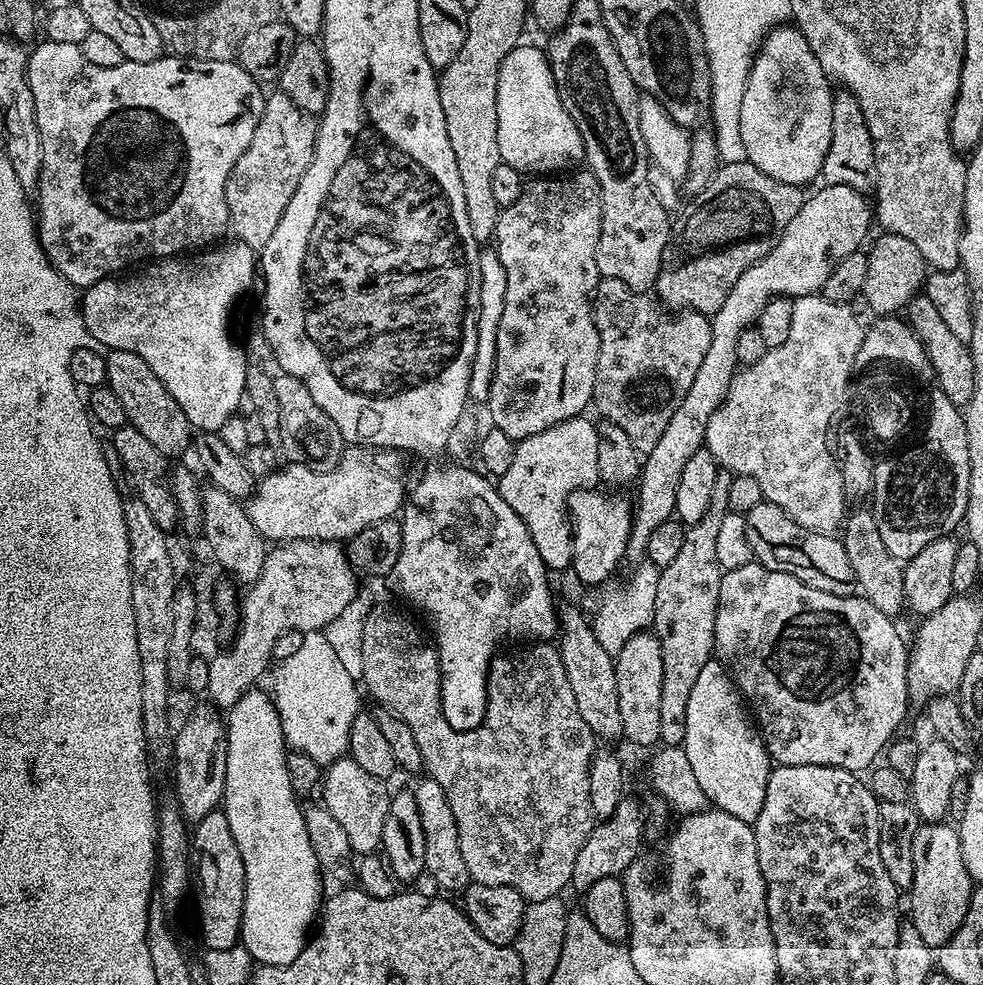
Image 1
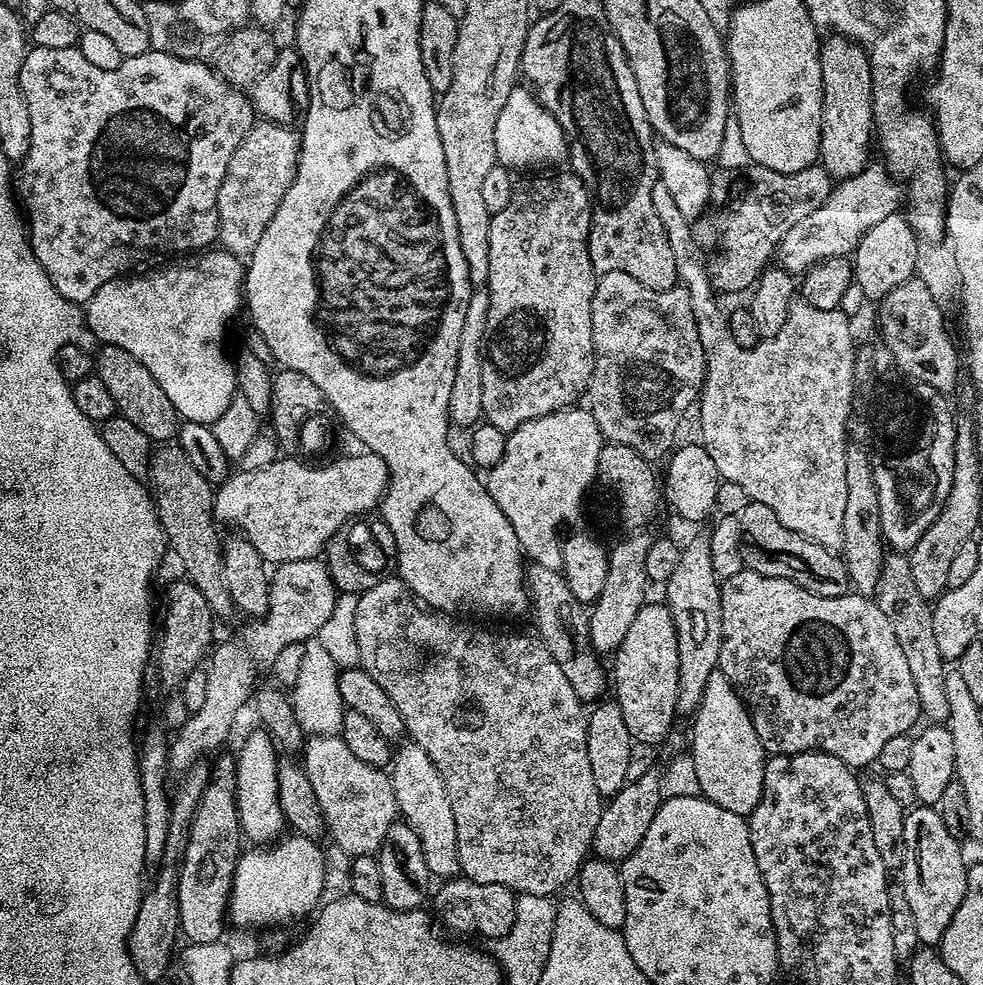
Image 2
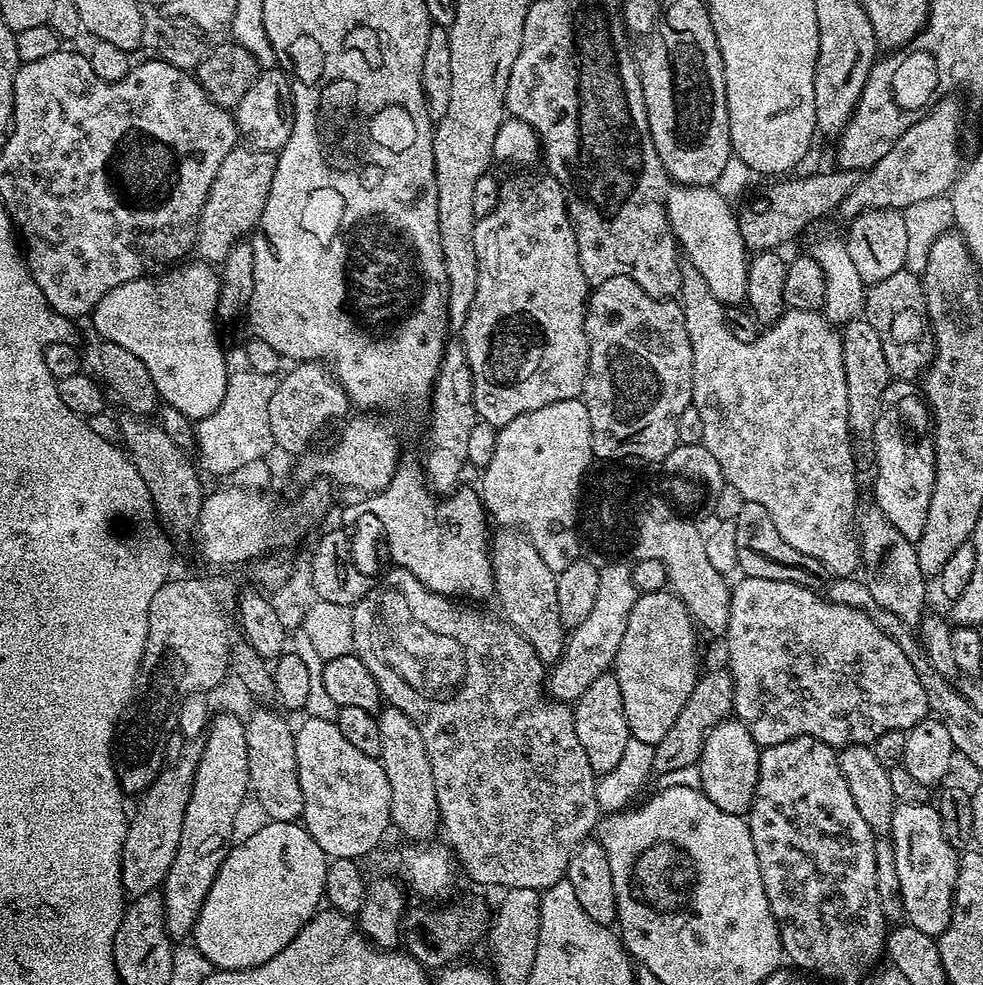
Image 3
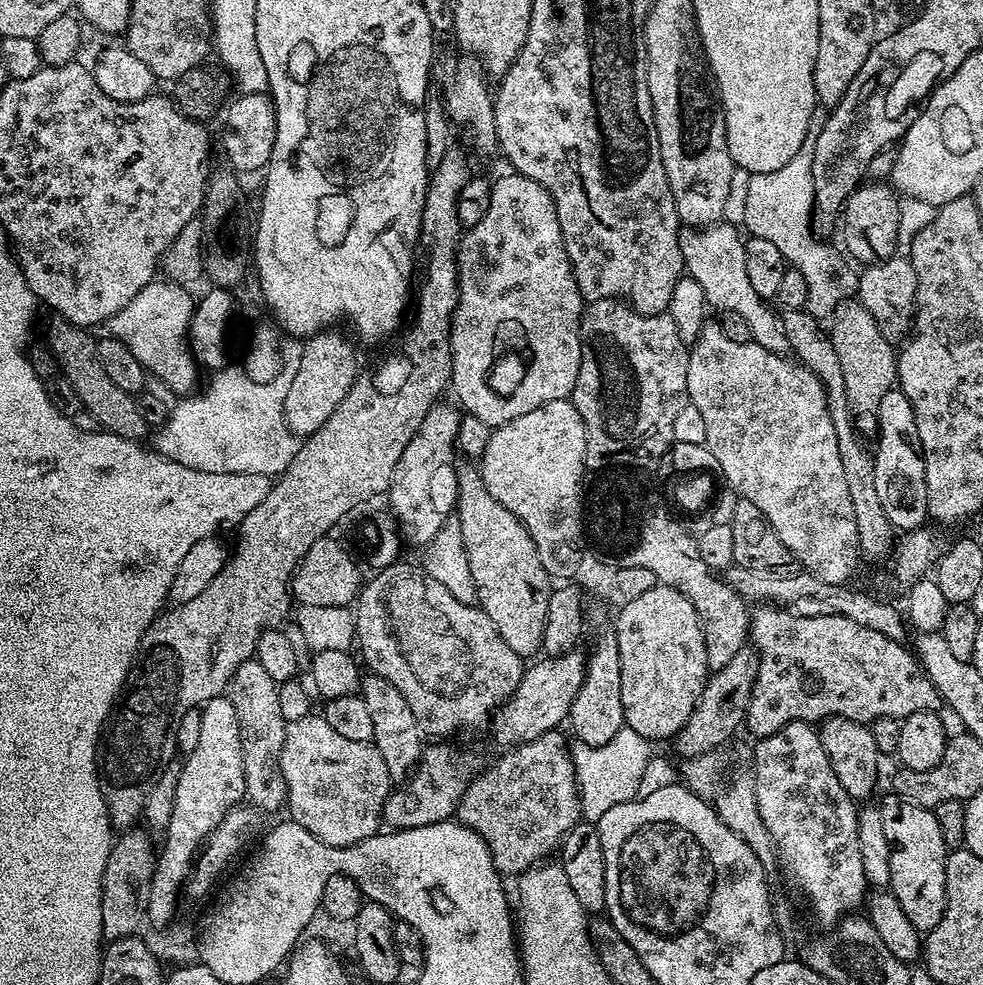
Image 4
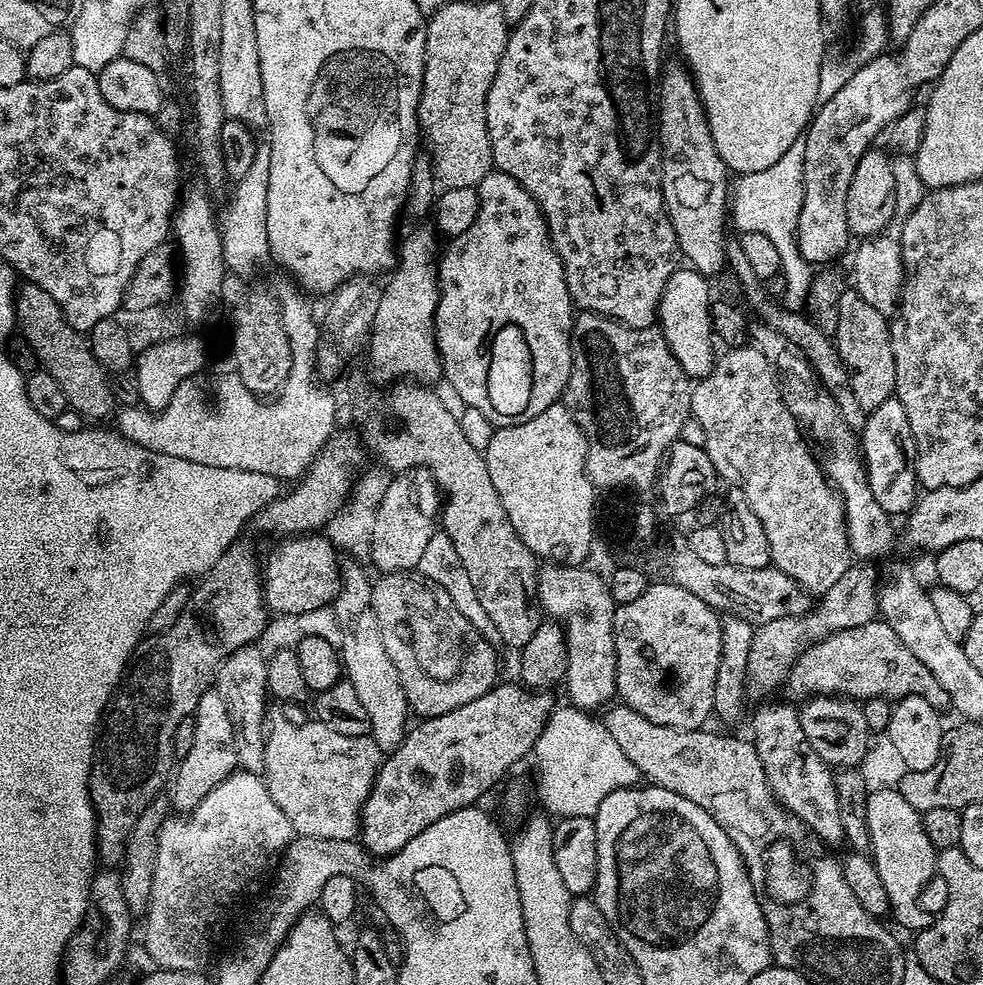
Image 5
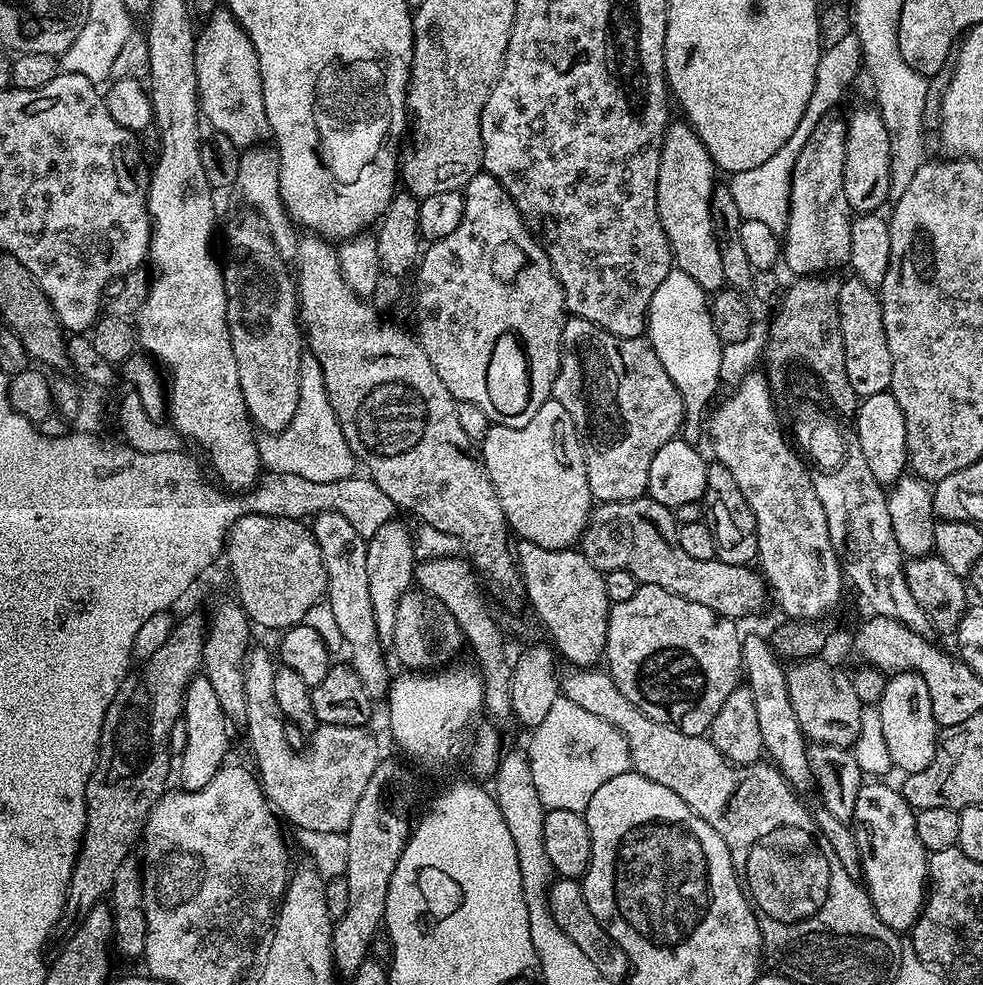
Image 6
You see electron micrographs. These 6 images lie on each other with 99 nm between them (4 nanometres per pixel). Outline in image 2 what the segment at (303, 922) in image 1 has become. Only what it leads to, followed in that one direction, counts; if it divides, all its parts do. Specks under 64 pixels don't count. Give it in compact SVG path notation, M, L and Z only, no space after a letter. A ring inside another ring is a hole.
M252 732L244 740L240 753L235 753L236 762L236 810L240 819L240 830L252 839L256 846L267 846L279 839L286 825L282 806L278 802L278 759L277 745L268 732Z

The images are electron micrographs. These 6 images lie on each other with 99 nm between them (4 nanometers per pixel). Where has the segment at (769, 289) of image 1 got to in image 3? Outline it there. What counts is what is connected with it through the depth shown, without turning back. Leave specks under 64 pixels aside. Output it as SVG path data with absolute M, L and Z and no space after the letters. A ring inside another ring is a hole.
M944 98L948 100L937 99L933 103L930 111L927 114L921 115L918 122L914 122L914 126L910 126L910 130L906 130L906 134L902 134L902 138L898 138L898 142L890 150L890 154L886 154L886 158L882 158L877 164L862 176L861 182L858 186L851 190L850 194L841 202L838 209L839 215L848 216L847 218L855 218L860 215L861 212L869 212L871 208L895 208L897 210L903 210L914 206L914 202L926 202L926 198L934 198L935 196L945 195L951 189L952 185L956 183L956 177L960 175L962 171L962 160L960 164L960 104L956 101L956 98ZM628 562L620 563L624 564L608 564L600 568L598 594L594 597L590 618L567 633L566 643L559 653L560 661L553 668L551 665L546 691L553 700L576 701L579 696L586 694L586 686L590 686L594 678L609 671L616 663L618 646L622 646L622 638L626 635L626 618L630 618L630 610L634 610L638 595L632 577L633 565Z

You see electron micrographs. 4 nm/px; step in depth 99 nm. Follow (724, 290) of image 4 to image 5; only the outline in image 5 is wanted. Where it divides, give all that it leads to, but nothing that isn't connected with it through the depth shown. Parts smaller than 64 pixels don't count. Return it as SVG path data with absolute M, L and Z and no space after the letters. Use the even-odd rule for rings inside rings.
M757 323L751 329L750 340L771 364L772 373L776 375L780 392L784 395L788 408L800 421L807 439L818 449L820 466L832 487L840 493L840 498L844 501L849 553L864 562L872 562L875 561L875 556L886 555L892 548L893 521L888 513L882 510L882 506L874 502L874 494L870 494L868 476L860 457L857 435L843 421L831 394L821 387L820 380L806 354L777 330L772 330L765 324Z

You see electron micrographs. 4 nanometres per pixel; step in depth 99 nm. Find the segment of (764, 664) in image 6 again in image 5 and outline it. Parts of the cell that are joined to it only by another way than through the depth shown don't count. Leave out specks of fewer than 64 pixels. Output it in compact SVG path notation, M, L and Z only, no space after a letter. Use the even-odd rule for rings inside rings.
M795 703L792 704L764 704L752 716L752 733L750 739L756 745L758 758L762 758L762 770L766 770L766 778L770 790L776 796L776 801L787 812L794 814L810 829L819 840L829 846L835 846L844 840L844 827L842 826L842 810L838 806L838 794L836 793L836 777L833 769L814 754L814 746L806 738L802 730L800 714Z

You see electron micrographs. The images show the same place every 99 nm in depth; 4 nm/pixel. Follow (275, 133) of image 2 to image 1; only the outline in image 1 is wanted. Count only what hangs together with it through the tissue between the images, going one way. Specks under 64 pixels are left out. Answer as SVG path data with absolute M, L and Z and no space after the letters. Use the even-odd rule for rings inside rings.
M273 92L273 96L271 93L264 101L264 113L246 154L234 162L230 178L226 178L231 235L236 235L233 237L239 243L253 250L264 248L266 242L270 242L278 221L286 214L286 206L290 206L290 198L294 198L294 190L298 190L298 182L302 182L302 174L306 174L316 153L317 117L303 112L284 92Z

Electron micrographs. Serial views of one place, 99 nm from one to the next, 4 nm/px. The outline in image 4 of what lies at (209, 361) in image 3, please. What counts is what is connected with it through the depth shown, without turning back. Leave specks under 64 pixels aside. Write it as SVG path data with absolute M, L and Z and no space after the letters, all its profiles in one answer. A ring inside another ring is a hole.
M164 278L153 279L146 285L118 314L114 314L106 322L107 335L111 339L122 342L134 358L149 373L152 372L176 394L188 394L196 384L198 365L189 348L188 328L192 318L194 296L187 287L173 284Z

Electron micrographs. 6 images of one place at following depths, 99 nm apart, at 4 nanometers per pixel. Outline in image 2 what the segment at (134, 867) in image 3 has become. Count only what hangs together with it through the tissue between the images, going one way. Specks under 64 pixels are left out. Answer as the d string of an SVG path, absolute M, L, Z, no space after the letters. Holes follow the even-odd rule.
M323 559L275 565L268 585L266 614L263 618L249 619L234 638L217 643L211 651L206 666L205 705L175 729L168 745L168 766L173 773L183 774L207 752L220 750L215 748L227 742L238 714L257 687L256 679L271 669L274 658L278 658L284 647L304 644L320 633L326 618L330 618L330 610L334 610L337 595L338 589Z

